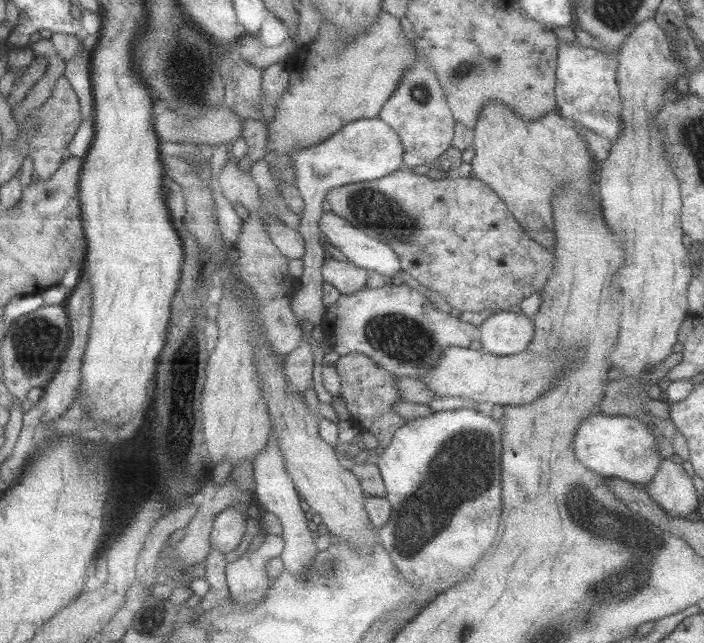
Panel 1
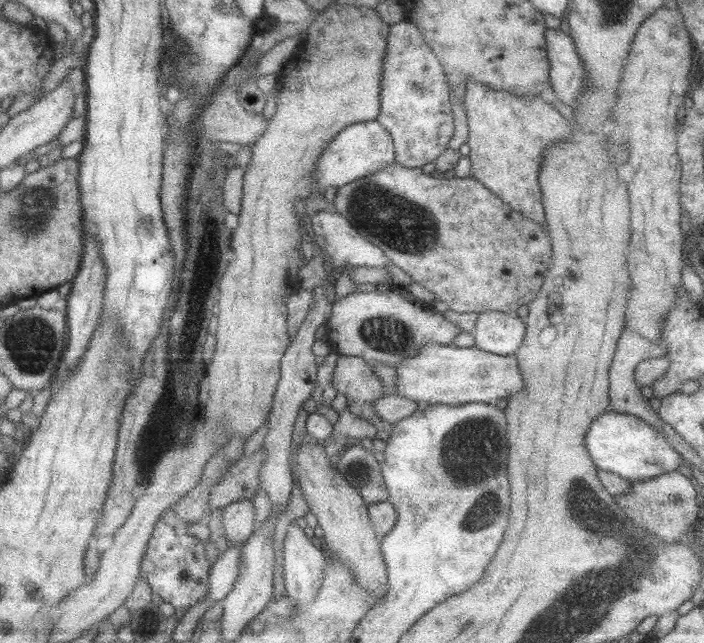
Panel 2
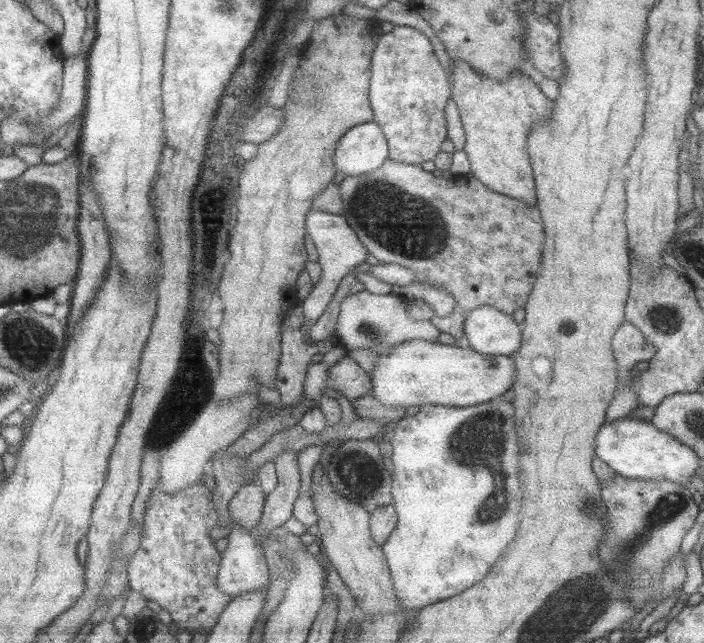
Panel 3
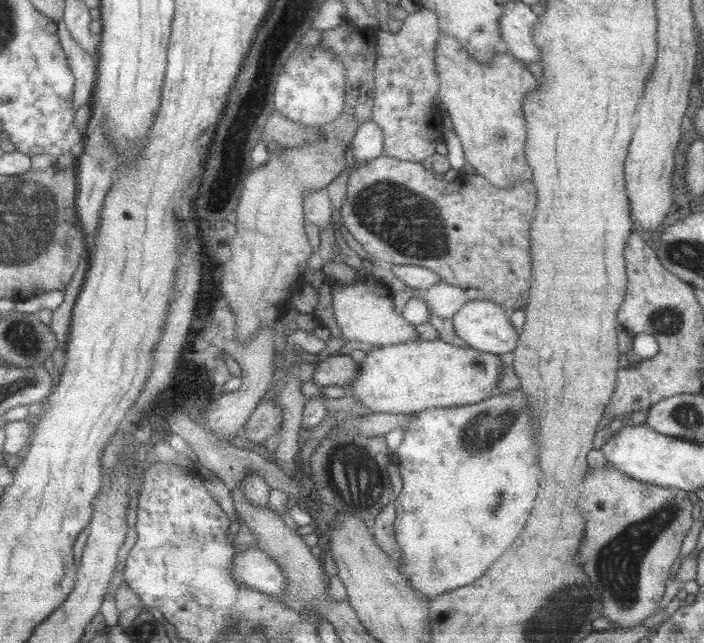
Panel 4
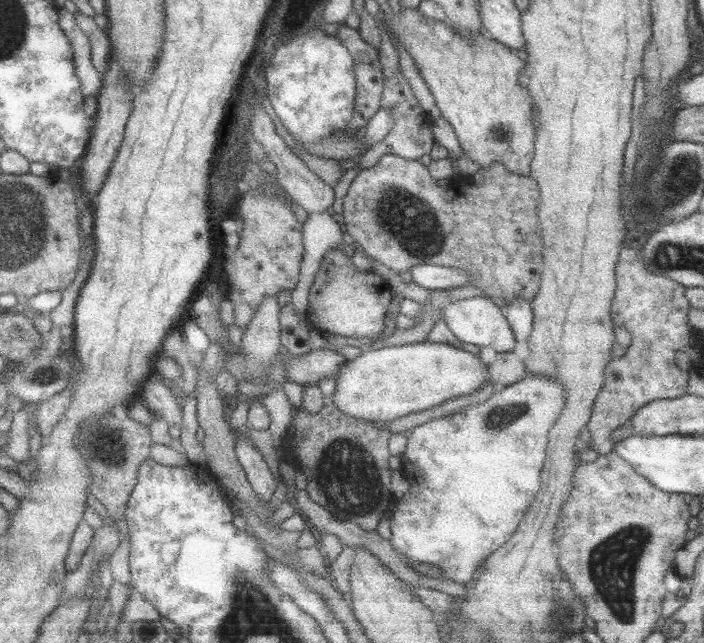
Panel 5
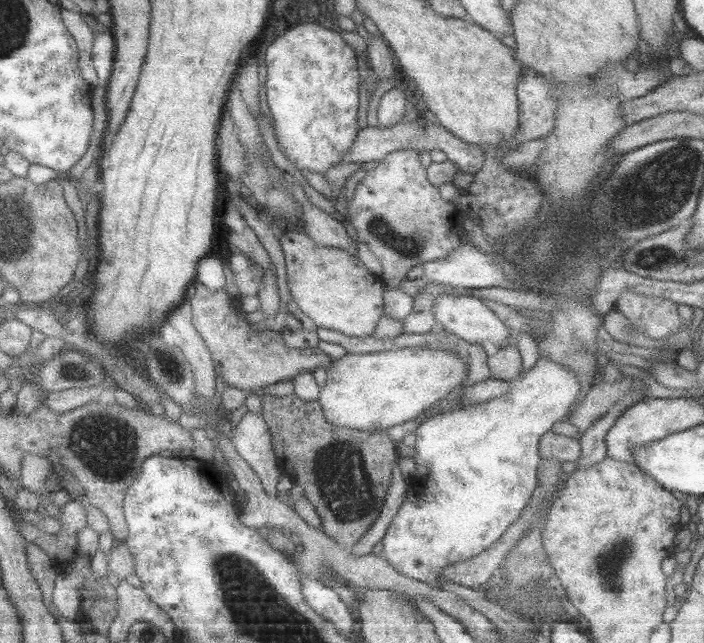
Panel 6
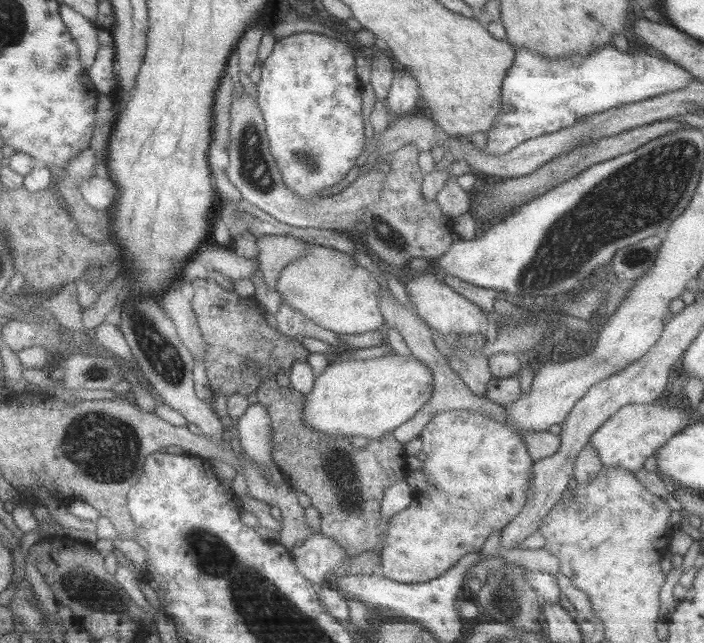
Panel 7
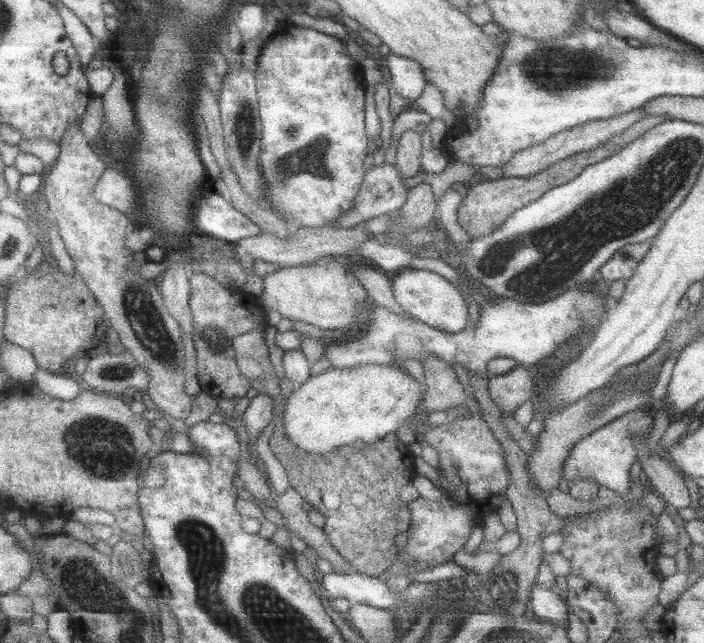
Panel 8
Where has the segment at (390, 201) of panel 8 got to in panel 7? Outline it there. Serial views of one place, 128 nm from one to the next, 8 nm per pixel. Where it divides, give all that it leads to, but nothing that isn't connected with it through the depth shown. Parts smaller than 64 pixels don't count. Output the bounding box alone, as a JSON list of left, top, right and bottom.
[227,90,384,234]

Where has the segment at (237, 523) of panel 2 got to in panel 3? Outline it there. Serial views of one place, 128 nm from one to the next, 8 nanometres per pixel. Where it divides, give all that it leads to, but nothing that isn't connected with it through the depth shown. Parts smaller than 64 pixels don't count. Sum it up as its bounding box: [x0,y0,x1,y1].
[232,482,267,530]

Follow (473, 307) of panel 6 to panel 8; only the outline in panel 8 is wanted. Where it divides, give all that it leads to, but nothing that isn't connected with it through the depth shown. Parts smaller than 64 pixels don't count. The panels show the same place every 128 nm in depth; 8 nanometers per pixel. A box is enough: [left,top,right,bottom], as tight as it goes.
[391,268,469,333]

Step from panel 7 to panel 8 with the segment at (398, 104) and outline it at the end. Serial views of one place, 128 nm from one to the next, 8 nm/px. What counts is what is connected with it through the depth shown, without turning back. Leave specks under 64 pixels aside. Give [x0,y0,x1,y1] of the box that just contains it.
[386,52,427,105]

